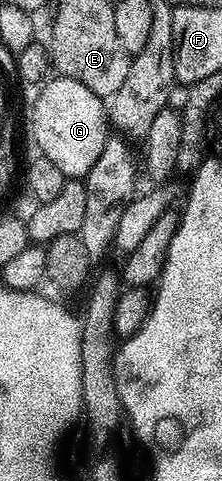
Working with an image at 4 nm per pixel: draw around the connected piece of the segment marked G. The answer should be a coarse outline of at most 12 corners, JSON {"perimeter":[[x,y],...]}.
{"perimeter":[[49,79],[32,104],[39,155],[87,176],[110,139],[105,101]]}

